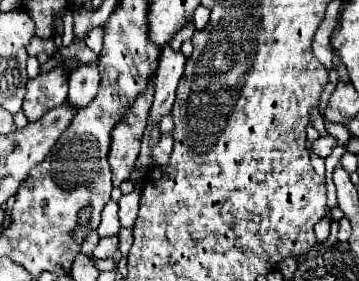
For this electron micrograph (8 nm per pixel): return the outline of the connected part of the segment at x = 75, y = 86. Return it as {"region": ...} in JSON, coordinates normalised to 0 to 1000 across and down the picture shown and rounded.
{"region":[[[267,221],[228,228],[217,249],[201,249],[189,270],[189,292],[195,292],[195,327],[189,327],[184,370],[201,377],[206,391],[240,384],[256,363],[256,349],[267,342],[273,292],[279,292]]]}

